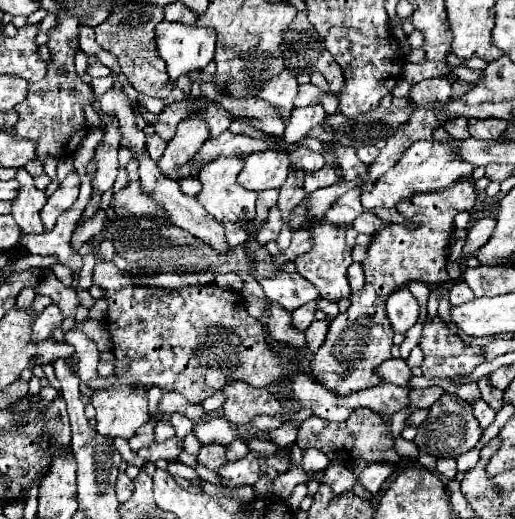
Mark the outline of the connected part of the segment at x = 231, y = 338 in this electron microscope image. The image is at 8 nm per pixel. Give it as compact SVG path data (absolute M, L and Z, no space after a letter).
M112 262L96 264L94 268L94 284L106 290L108 300L108 332L112 336L112 352L116 356L116 368L114 374L118 380L114 380L112 388L98 390L98 394L92 398L92 404L96 408L96 430L104 436L120 436L120 438L132 438L132 434L146 424L148 420L148 400L146 396L132 396L132 388L142 388L144 392L152 386L158 386L160 390L176 390L180 392L188 402L200 404L204 398L214 396L222 386L226 386L232 380L244 380L252 386L272 386L272 384L288 384L290 382L290 396L302 406L312 410L316 416L332 422L344 422L356 408L370 408L382 416L392 416L400 408L408 404L408 390L396 386L396 384L378 384L372 388L364 388L358 392L352 392L348 396L336 396L330 390L322 388L316 380L312 380L310 374L298 368L298 364L292 358L276 354L266 338L264 338L264 326L260 320L254 320L246 312L244 298L234 290L220 288L216 284L206 286L184 286L174 290L164 288L150 288L132 284L132 280L126 278Z

